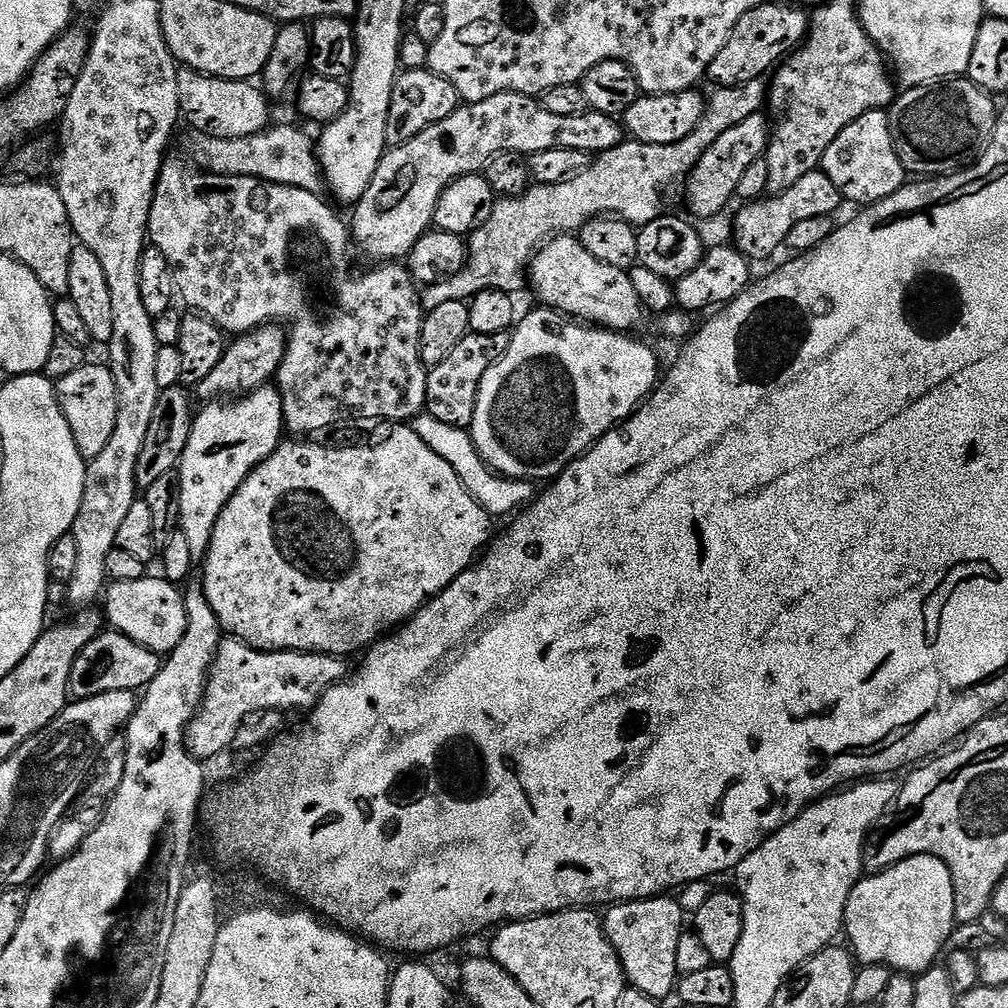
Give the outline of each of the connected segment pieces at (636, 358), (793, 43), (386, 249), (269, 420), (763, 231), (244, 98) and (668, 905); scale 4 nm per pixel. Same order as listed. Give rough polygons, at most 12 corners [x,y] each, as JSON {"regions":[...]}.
{"regions":[[[536,306],[480,383],[480,457],[551,482],[662,376]],[[766,2],[710,62],[716,88],[767,77],[804,43],[809,13]],[[517,92],[464,104],[385,151],[352,239],[403,261],[442,190],[500,152],[599,154],[617,117]],[[276,386],[210,402],[178,465],[203,561],[222,510],[285,435]],[[817,170],[743,205],[735,247],[749,261],[785,247],[806,218],[835,217],[838,186]],[[178,71],[189,129],[245,138],[273,123],[263,87]],[[679,899],[625,900],[602,916],[625,981],[677,991]]]}

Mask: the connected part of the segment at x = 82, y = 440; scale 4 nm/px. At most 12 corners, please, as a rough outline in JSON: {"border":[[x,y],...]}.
{"border":[[104,362],[84,363],[56,397],[84,461],[118,422],[118,386]]}

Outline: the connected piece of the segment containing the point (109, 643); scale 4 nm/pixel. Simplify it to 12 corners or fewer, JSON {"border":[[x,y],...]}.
{"border":[[104,630],[68,679],[76,700],[139,693],[161,653]]}

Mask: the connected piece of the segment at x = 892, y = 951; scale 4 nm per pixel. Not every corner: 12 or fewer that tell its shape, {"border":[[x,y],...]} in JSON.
{"border":[[948,867],[865,875],[843,935],[861,965],[928,971],[957,925]]}

